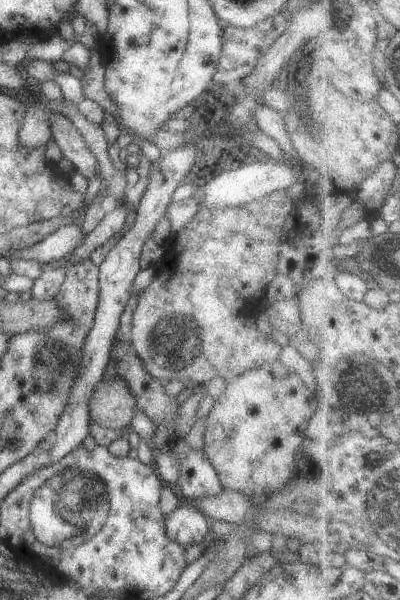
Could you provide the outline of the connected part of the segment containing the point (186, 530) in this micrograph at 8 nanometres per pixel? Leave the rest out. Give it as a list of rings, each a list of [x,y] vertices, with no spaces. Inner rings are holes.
[[[180,504],[171,514],[164,517],[165,536],[183,548],[201,541],[214,521],[211,518],[202,518],[200,513],[194,514],[193,508],[185,504]]]

